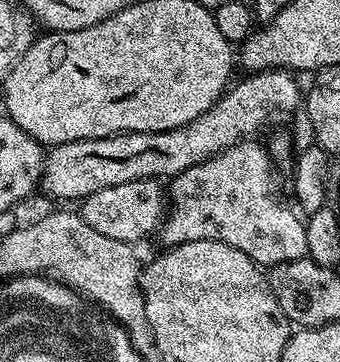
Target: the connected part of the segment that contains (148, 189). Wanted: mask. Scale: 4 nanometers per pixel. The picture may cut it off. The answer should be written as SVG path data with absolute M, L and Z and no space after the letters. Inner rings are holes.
M136 180L123 182L123 186L111 186L107 190L99 190L86 196L79 204L79 215L87 226L99 230L99 234L107 234L107 238L121 240L132 245L133 240L145 240L156 233L165 222L167 215L167 192L160 188L157 180Z

